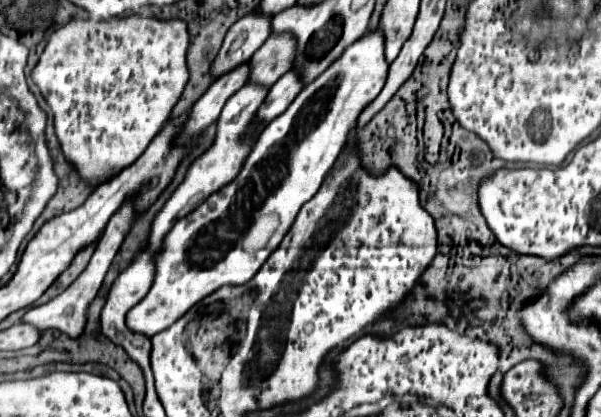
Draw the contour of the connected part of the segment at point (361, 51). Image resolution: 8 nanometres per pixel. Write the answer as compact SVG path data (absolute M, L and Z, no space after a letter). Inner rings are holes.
M377 27L373 31L367 31L351 47L347 47L343 51L343 55L337 57L327 67L327 71L323 71L315 81L311 81L309 85L305 85L301 89L301 93L295 97L295 101L287 107L287 111L283 115L279 115L265 127L265 131L261 133L259 141L255 143L251 155L247 157L237 179L233 183L229 183L227 187L223 187L221 191L217 191L215 195L211 195L191 215L187 215L175 223L175 227L165 237L163 251L157 255L155 283L153 283L151 291L147 293L147 297L129 311L127 327L131 327L133 331L139 331L143 335L155 335L155 333L171 327L195 303L199 303L207 295L215 293L217 289L221 289L225 285L245 285L253 279L253 275L259 271L259 267L279 247L281 239L291 229L295 215L299 213L303 203L307 203L307 199L311 199L319 191L325 175L337 161L341 149L347 143L351 129L357 125L357 119L363 113L363 109L367 107L367 103L371 103L383 89L387 71L389 71L389 63L385 59L383 45L385 45L383 31L381 31L381 27ZM263 215L277 215L277 219L279 219L277 229L271 233L271 237L263 249L259 249L255 253L247 253L243 249L243 239L247 237L251 225Z

